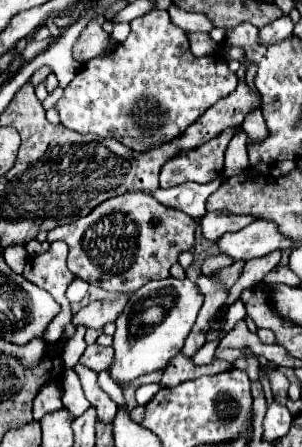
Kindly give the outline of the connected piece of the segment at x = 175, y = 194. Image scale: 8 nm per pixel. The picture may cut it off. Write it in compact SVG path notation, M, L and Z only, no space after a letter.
M222 177L214 179L214 183L198 185L198 183L182 183L170 189L158 189L154 193L154 199L158 199L166 207L174 207L176 211L184 211L186 215L198 219L206 213L206 199L210 193L214 193L222 183Z

